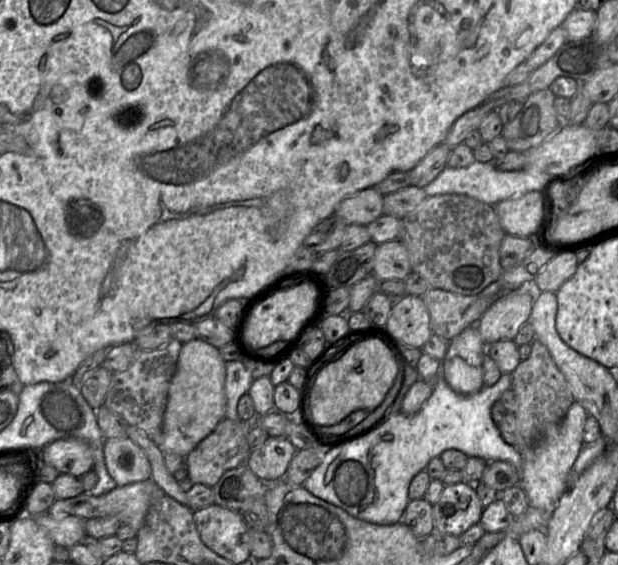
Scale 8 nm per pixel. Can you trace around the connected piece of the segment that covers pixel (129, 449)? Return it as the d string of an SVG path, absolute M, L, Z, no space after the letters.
M129 437L105 439L104 460L117 486L151 478L150 462L145 452Z

